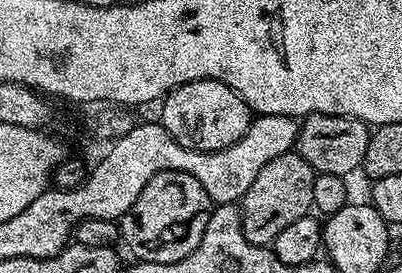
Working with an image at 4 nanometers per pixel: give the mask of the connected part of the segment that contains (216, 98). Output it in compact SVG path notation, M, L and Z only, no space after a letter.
M203 79L171 89L160 102L159 123L185 149L210 153L239 143L249 129L251 110L238 93L218 81Z

